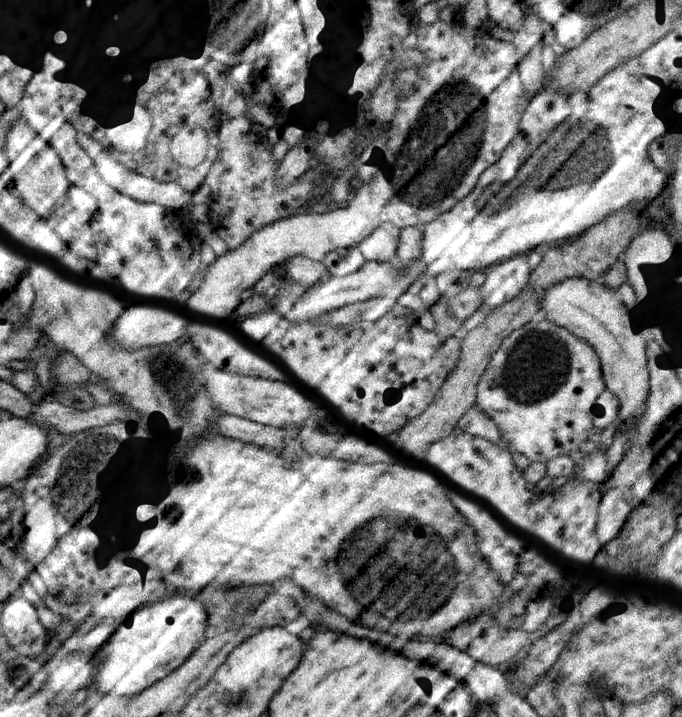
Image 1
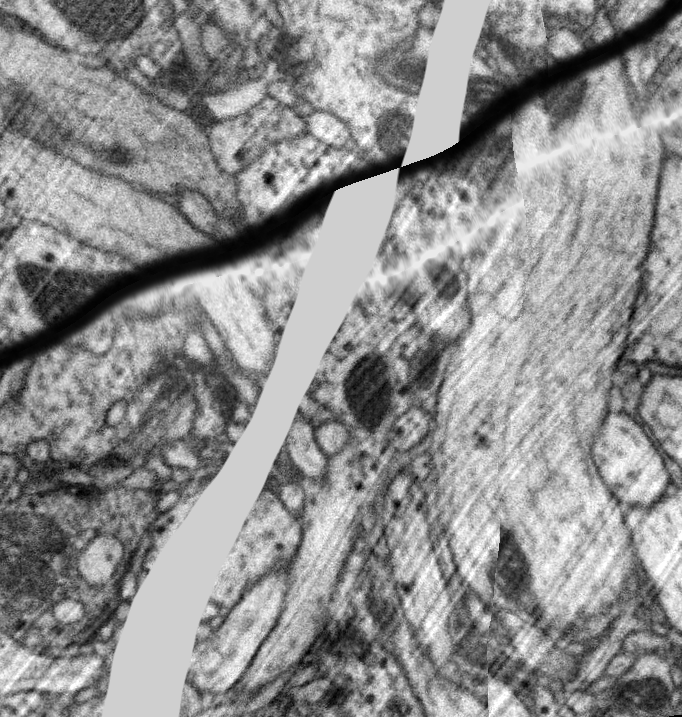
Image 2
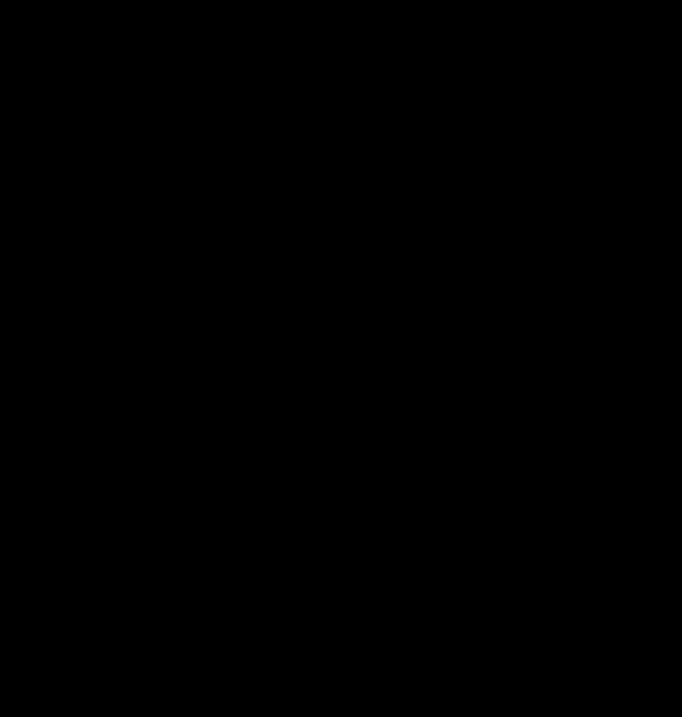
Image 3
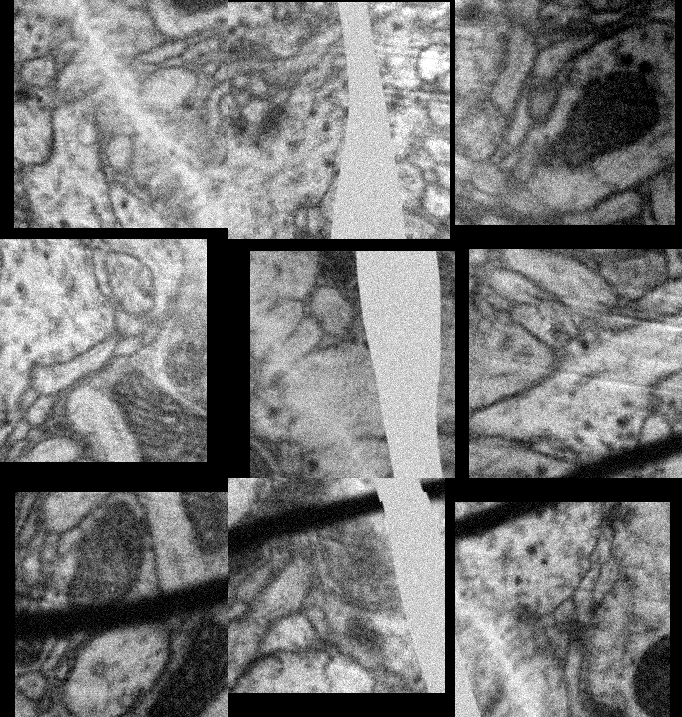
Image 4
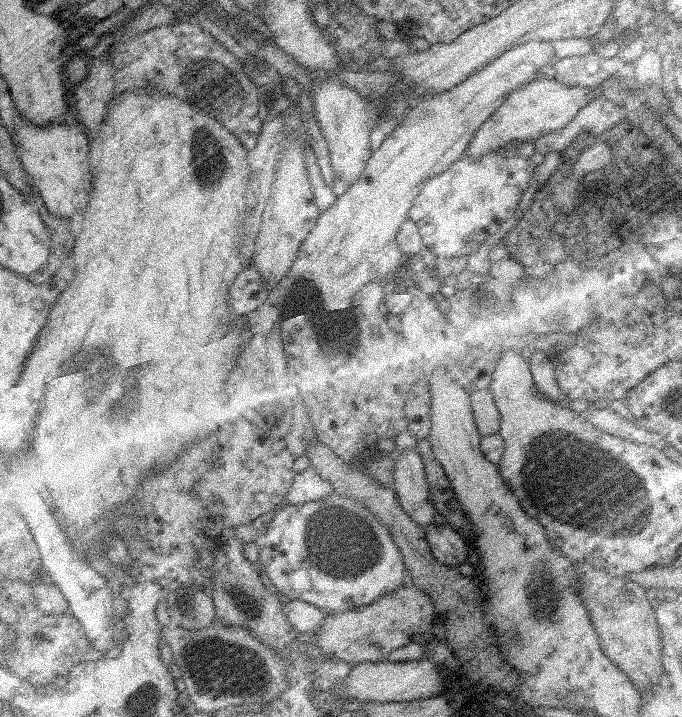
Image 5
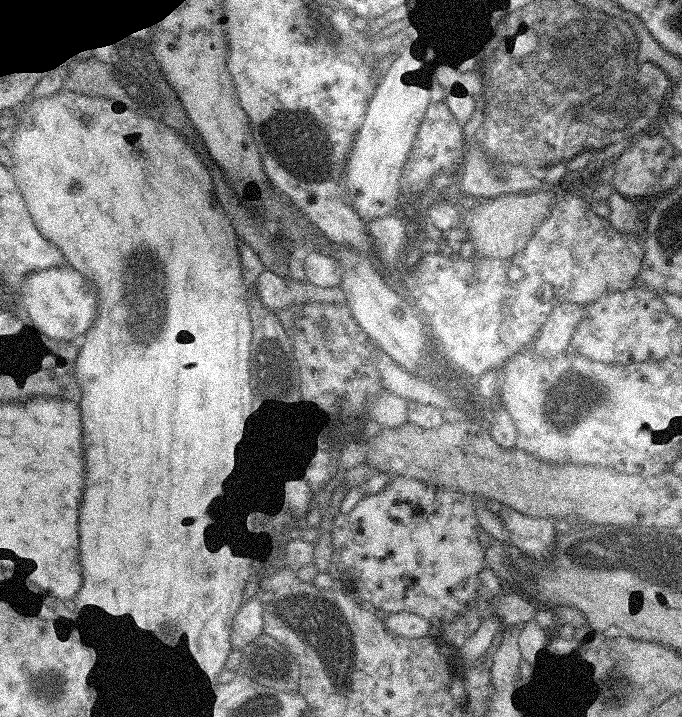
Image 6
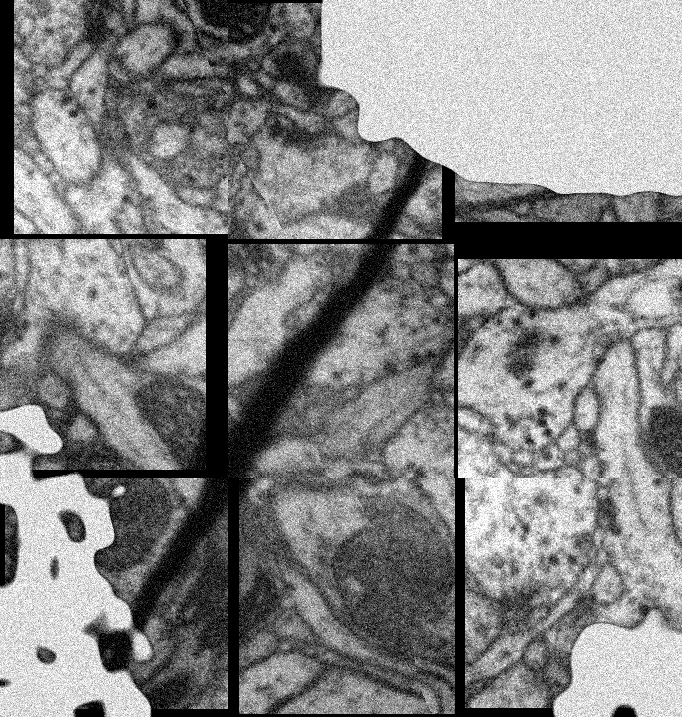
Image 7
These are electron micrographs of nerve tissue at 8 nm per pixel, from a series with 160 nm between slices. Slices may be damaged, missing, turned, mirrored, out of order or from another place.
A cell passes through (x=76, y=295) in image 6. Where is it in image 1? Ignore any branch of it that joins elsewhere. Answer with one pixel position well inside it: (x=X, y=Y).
(x=151, y=643)

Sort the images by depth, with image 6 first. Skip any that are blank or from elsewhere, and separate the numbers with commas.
6, 2, 5, 1, 7, 4

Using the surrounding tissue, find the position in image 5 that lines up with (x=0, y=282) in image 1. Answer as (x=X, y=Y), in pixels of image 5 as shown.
(x=414, y=22)

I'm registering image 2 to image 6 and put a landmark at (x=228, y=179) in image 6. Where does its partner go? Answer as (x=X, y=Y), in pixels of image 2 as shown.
(x=431, y=565)

